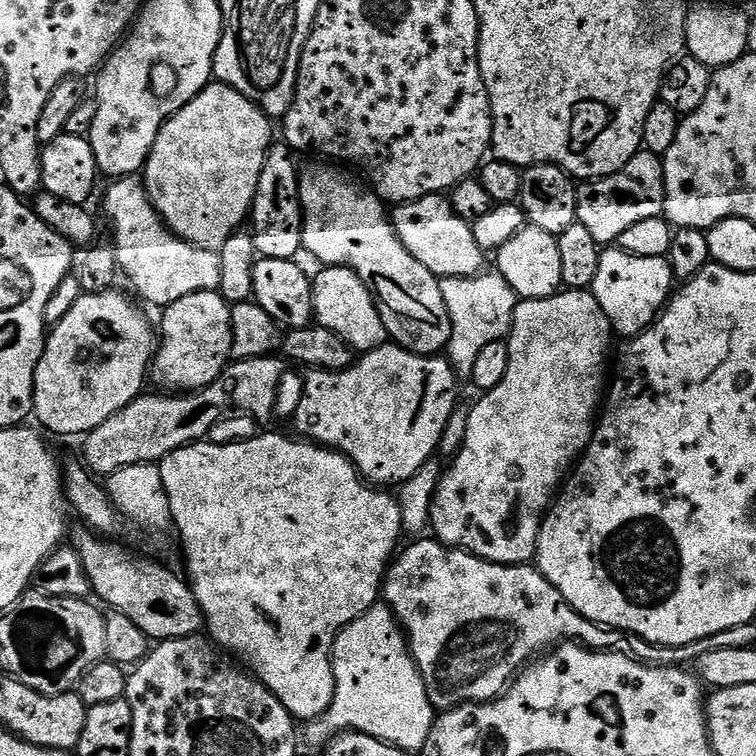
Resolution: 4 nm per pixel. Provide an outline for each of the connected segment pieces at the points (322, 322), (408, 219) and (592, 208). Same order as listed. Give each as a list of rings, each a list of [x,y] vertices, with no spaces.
[[[324,266],[320,273],[312,276],[312,297],[314,298],[314,320],[317,325],[334,334],[350,345],[357,353],[373,352],[383,344],[389,343],[390,337],[382,322],[382,314],[378,314],[376,300],[372,290],[358,278],[352,268]]]
[[[443,195],[423,196],[401,204],[391,213],[390,219],[402,246],[406,246],[406,250],[410,250],[410,254],[438,278],[479,276],[485,267],[486,253],[478,246],[471,223],[463,220]]]
[[[650,151],[637,152],[622,170],[597,180],[585,180],[576,189],[576,223],[586,226],[601,246],[612,246],[630,226],[646,218],[664,216],[664,161]]]

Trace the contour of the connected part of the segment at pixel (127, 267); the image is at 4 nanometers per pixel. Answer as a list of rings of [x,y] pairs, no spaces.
[[[139,175],[122,176],[109,184],[112,185],[104,196],[104,212],[116,235],[116,262],[119,271],[132,279],[135,295],[145,305],[157,304],[157,309],[163,310],[178,302],[178,298],[186,298],[186,294],[219,289],[219,255],[211,248],[199,248],[178,239],[156,212]]]

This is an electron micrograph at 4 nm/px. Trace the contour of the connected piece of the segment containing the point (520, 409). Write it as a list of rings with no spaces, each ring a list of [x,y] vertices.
[[[561,290],[555,296],[550,298],[542,298],[541,300],[520,300],[516,306],[516,313],[512,315],[512,331],[506,337],[508,341],[508,349],[510,350],[510,367],[506,369],[506,378],[502,378],[502,382],[498,386],[494,386],[494,390],[483,393],[479,398],[480,401],[472,408],[472,413],[468,416],[468,425],[464,428],[464,445],[460,448],[460,453],[452,460],[452,465],[447,465],[446,471],[440,477],[440,485],[436,487],[436,497],[432,500],[432,523],[431,531],[434,533],[435,539],[441,544],[446,544],[450,548],[462,548],[465,552],[473,552],[475,556],[481,556],[484,560],[489,560],[495,564],[523,564],[527,565],[529,561],[535,557],[536,543],[540,537],[540,523],[543,522],[545,515],[553,503],[554,497],[557,495],[558,489],[565,483],[566,477],[569,475],[570,469],[579,461],[583,451],[592,441],[593,431],[598,423],[598,409],[602,404],[602,397],[606,392],[606,379],[604,375],[610,372],[610,356],[608,360],[608,343],[614,340],[614,333],[610,322],[606,318],[606,314],[602,310],[602,306],[598,302],[598,298],[590,290]]]

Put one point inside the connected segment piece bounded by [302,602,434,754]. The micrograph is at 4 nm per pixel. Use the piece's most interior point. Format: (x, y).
(379, 690)

